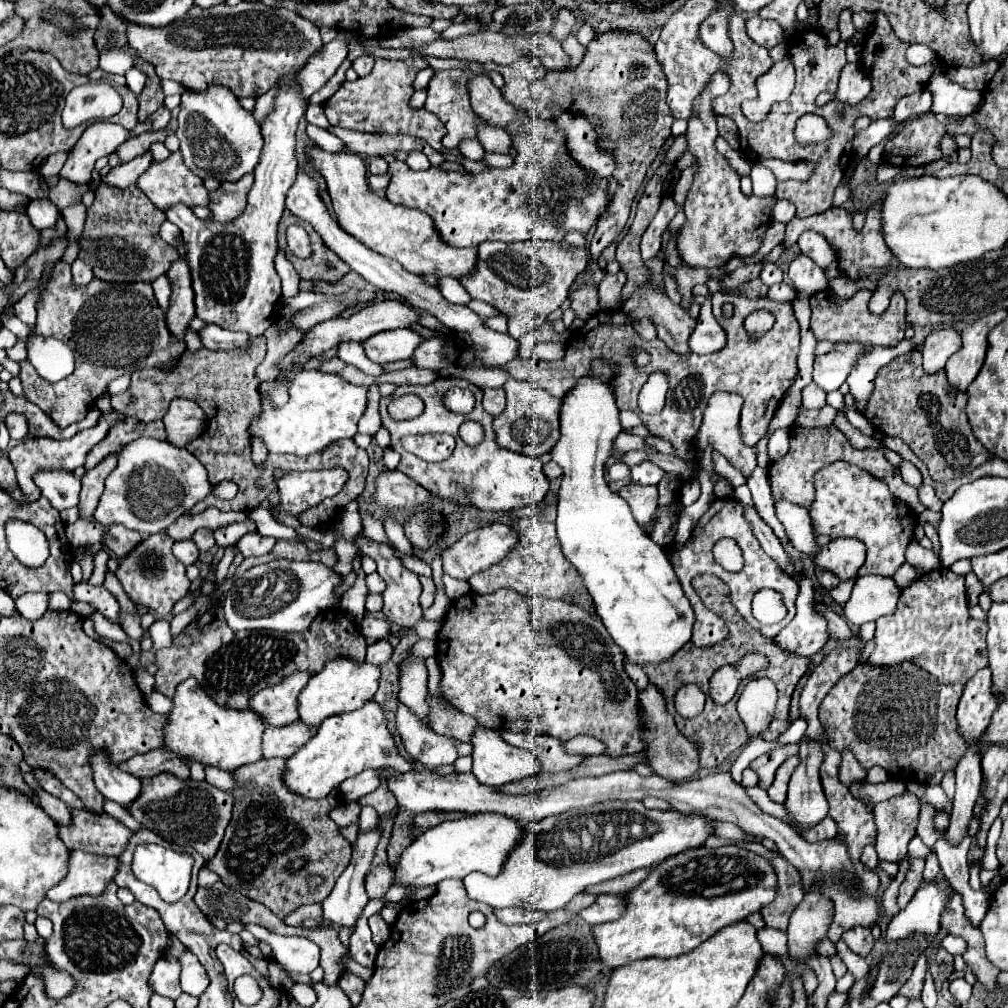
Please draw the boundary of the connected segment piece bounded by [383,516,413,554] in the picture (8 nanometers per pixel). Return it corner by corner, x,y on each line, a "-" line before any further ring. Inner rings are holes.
385,516
383,518
383,526
385,526
385,532
387,532
387,538
391,544
399,546
399,550
407,552
407,554
413,554
413,548
409,546
409,540
405,538
403,534
403,526
393,518
393,516

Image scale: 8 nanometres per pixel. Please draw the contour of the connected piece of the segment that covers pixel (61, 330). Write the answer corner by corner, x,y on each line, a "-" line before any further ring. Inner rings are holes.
63,260
61,264
55,264
37,306
37,332
43,336
57,336
75,352
75,372
61,382
47,382
35,374
27,360
21,362
19,378
25,398
37,404
59,428
83,420
87,410
97,402
97,398
107,394
107,386
121,374
131,374
141,368
169,372
177,366
185,350
183,340
171,338
165,312
155,300
151,282
111,284
99,280
99,292
91,292
91,298
99,298
99,304
83,306
87,296
73,284
71,266

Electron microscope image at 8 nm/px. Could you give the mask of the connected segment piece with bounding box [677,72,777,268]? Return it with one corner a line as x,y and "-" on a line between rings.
717,72
703,94
695,100
695,110
699,116
689,120
687,146
693,154
695,174
693,184
685,200
685,224
677,232
677,252
683,266
689,268
723,268
731,258
749,258
755,254
763,242
763,234
771,226
771,212
777,198
749,200
739,186
739,174
731,164
717,152
717,124
711,114
711,102
729,90
729,78

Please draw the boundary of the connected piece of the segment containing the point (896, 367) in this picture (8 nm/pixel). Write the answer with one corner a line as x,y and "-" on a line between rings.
909,352
893,358
887,366
883,366
877,372
875,390
869,398
865,416
883,434
901,438
913,450
913,454
921,462
925,462
935,482
949,482
953,478
969,474
971,470
975,470
975,466
981,466
983,462
987,462
987,458
991,458
991,454
981,446
981,442
971,432
971,426
965,414
965,404
967,404
967,394
953,390
945,380
945,372
927,376
921,368
921,352

